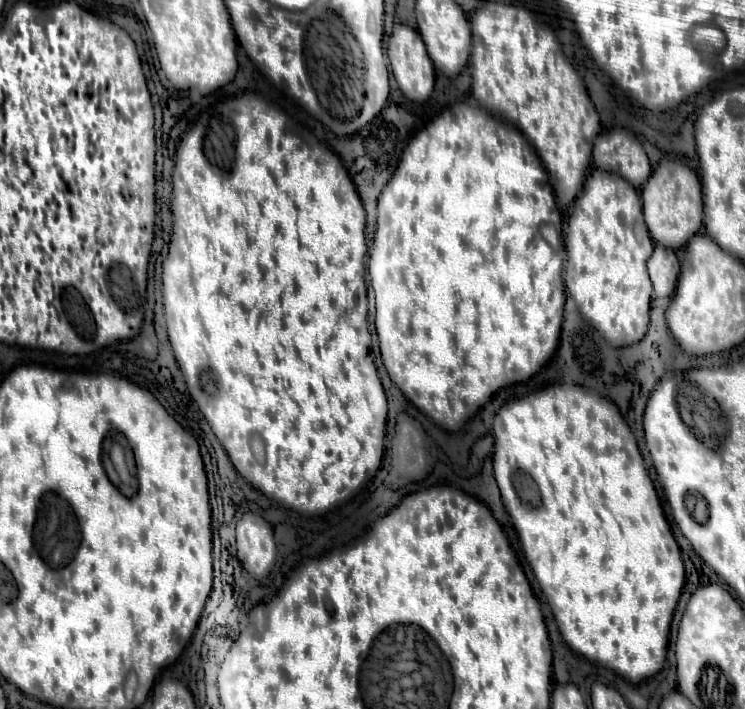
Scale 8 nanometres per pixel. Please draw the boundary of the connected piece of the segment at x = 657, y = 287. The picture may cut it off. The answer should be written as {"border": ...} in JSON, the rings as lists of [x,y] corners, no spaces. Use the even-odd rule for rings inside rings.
{"border":[[[655,244],[653,256],[647,262],[649,276],[653,282],[653,294],[655,298],[667,298],[673,296],[675,284],[679,278],[679,258],[671,248],[665,248],[663,244]]]}

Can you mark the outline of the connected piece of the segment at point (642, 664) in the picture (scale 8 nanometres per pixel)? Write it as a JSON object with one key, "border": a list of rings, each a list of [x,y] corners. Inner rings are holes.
{"border":[[[561,382],[557,386],[553,384],[553,386],[547,386],[547,388],[535,390],[535,392],[527,394],[527,396],[513,398],[513,400],[505,402],[499,408],[497,416],[495,416],[493,434],[495,448],[493,471],[495,478],[497,478],[497,484],[499,484],[499,490],[501,490],[501,496],[503,496],[505,510],[509,512],[509,516],[513,520],[513,526],[515,526],[515,530],[519,534],[525,558],[531,564],[531,568],[535,572],[535,578],[537,578],[547,602],[551,604],[553,616],[555,616],[557,626],[559,626],[559,630],[563,634],[563,640],[569,644],[569,648],[573,652],[579,652],[585,658],[589,658],[593,662],[599,662],[601,666],[609,666],[619,676],[623,676],[623,678],[627,678],[631,682],[639,682],[639,680],[643,680],[647,676],[657,674],[661,670],[663,662],[665,662],[669,624],[671,624],[673,610],[677,606],[677,600],[679,600],[679,594],[681,594],[681,588],[683,588],[683,582],[685,582],[685,566],[683,566],[683,560],[681,560],[681,550],[679,550],[679,546],[677,546],[677,542],[673,538],[673,532],[671,532],[671,528],[669,528],[669,524],[665,520],[661,502],[657,498],[653,482],[651,482],[651,478],[647,474],[647,468],[643,464],[643,456],[639,452],[637,440],[635,440],[629,424],[621,416],[619,408],[611,400],[607,400],[605,396],[601,396],[597,392],[591,392],[591,390],[587,390],[587,388],[579,386],[579,384]],[[517,470],[527,472],[537,482],[539,494],[541,494],[541,504],[539,506],[523,502],[519,498],[519,494],[515,492],[511,476]]]}

